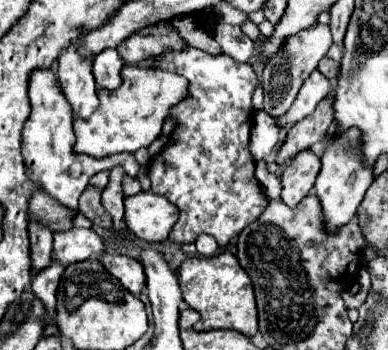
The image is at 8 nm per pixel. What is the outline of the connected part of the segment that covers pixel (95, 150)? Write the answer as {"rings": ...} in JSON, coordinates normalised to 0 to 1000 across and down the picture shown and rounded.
{"rings":[[[320,189],[314,246],[299,257],[253,257],[258,286],[253,314],[227,343],[206,331],[191,337],[191,383],[196,383],[191,434],[227,440],[242,451],[273,451],[284,440],[351,434],[356,423],[387,417],[412,389],[418,349],[428,343],[433,314],[479,274],[485,274],[485,234],[464,211],[428,200]]]}

